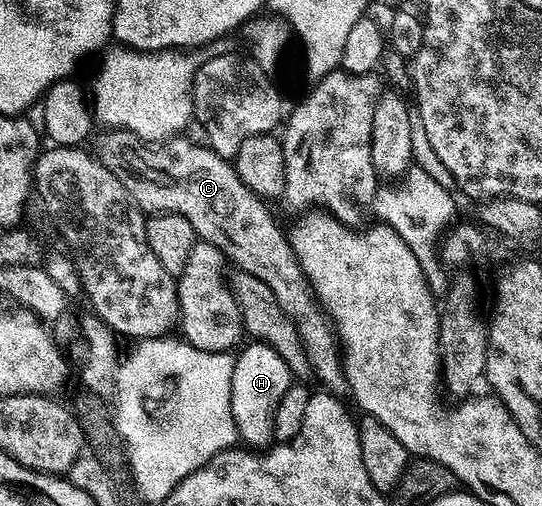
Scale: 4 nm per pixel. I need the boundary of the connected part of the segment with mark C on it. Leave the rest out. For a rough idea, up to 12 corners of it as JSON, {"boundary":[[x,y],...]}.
{"boundary":[[111,130],[97,155],[147,214],[269,290],[328,392],[341,341],[288,233],[234,163]]}

